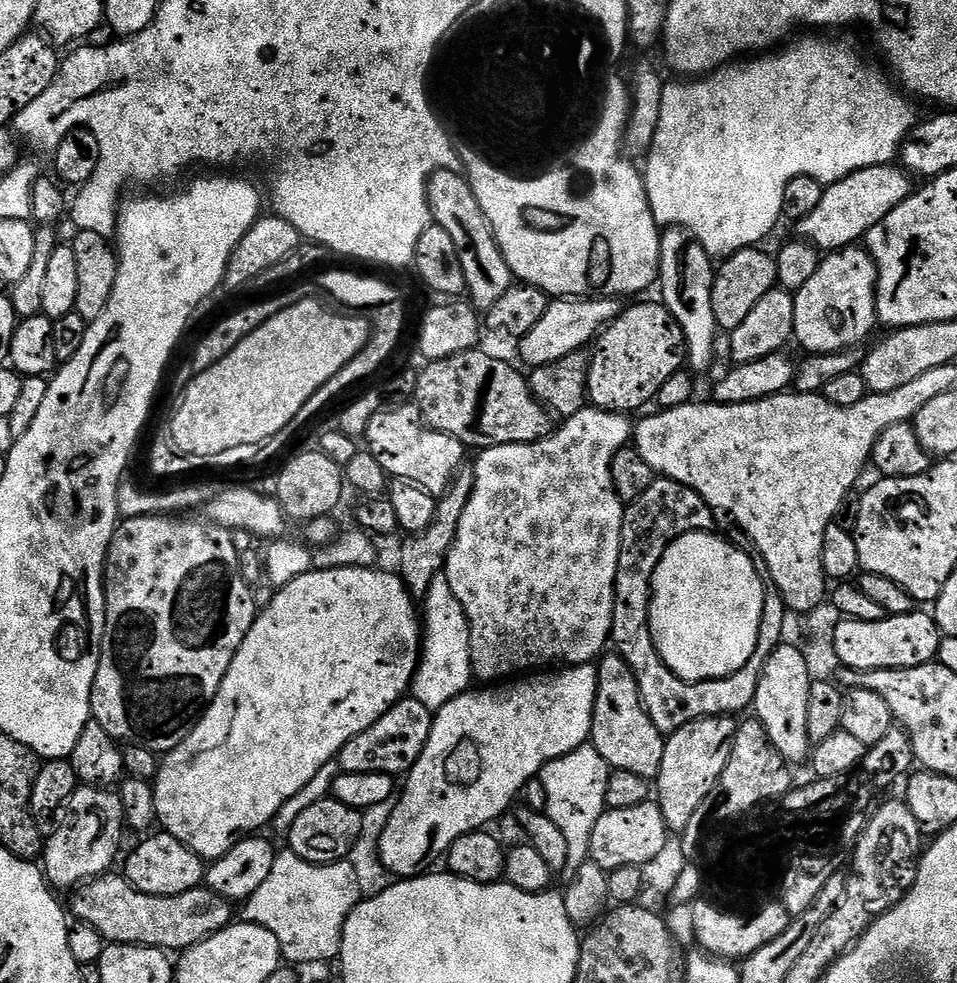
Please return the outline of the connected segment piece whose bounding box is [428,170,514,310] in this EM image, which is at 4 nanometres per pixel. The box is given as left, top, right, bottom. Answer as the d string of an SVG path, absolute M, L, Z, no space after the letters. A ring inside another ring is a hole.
M441 170L428 180L428 209L432 211L435 224L450 234L458 250L458 262L462 262L462 274L466 274L467 295L477 309L487 310L512 287L514 277L510 266L502 258L502 250L494 238L494 230L474 198L474 190L460 172Z

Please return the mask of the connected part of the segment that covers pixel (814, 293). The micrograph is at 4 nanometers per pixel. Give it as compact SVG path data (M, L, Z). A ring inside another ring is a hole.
M849 246L839 250L832 250L821 259L818 270L814 270L814 274L810 278L810 282L806 282L806 286L802 286L802 290L794 293L796 301L794 302L794 340L800 343L805 353L813 352L845 352L848 348L855 348L863 345L864 339L872 332L872 327L877 327L876 319L876 264L872 261L872 256L860 246Z

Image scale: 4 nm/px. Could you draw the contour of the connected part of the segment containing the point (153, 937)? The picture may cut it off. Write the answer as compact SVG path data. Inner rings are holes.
M105 874L81 884L71 893L70 912L79 923L88 924L108 944L144 944L180 954L233 923L233 901L222 898L207 886L186 894L155 896L142 894L120 874Z

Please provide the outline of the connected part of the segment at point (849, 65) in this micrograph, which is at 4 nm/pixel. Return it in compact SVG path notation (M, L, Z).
M804 34L812 36L804 36L801 40L793 39L793 44L785 43L779 50L769 51L767 54L756 54L751 58L741 58L735 62L729 62L716 69L715 72L707 73L699 78L689 79L687 82L676 82L680 84L670 84L670 82L664 84L664 93L661 98L661 112L658 114L657 128L654 130L653 144L650 146L646 159L642 164L642 175L644 177L644 190L648 195L648 202L650 204L650 210L654 214L657 225L660 226L675 226L677 228L683 228L688 233L689 237L695 243L701 244L709 256L713 258L727 258L734 255L738 250L743 248L755 248L763 245L764 239L771 234L776 228L776 223L781 223L782 220L782 190L786 190L786 182L790 182L790 178L798 178L799 176L813 176L816 180L819 180L821 184L827 186L830 184L837 184L842 178L846 178L850 174L854 174L858 170L863 168L869 168L870 166L878 166L879 164L890 164L897 159L900 146L904 143L904 140L908 137L909 132L916 127L918 123L918 115L916 116L916 108L911 99L883 71L879 72L872 64L867 64L850 45L844 40L827 40L827 35L824 34Z

